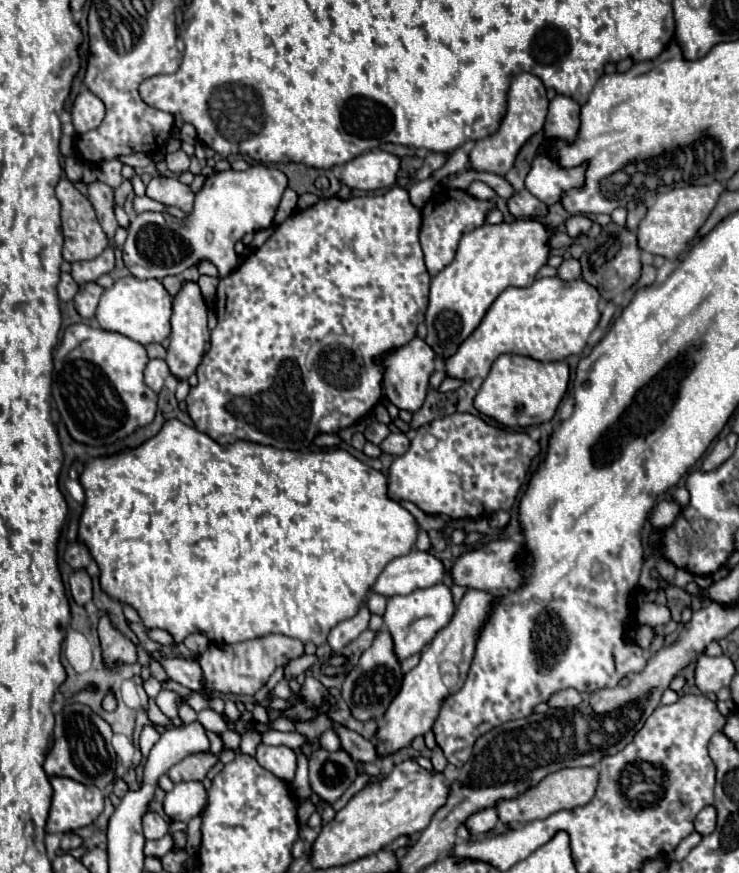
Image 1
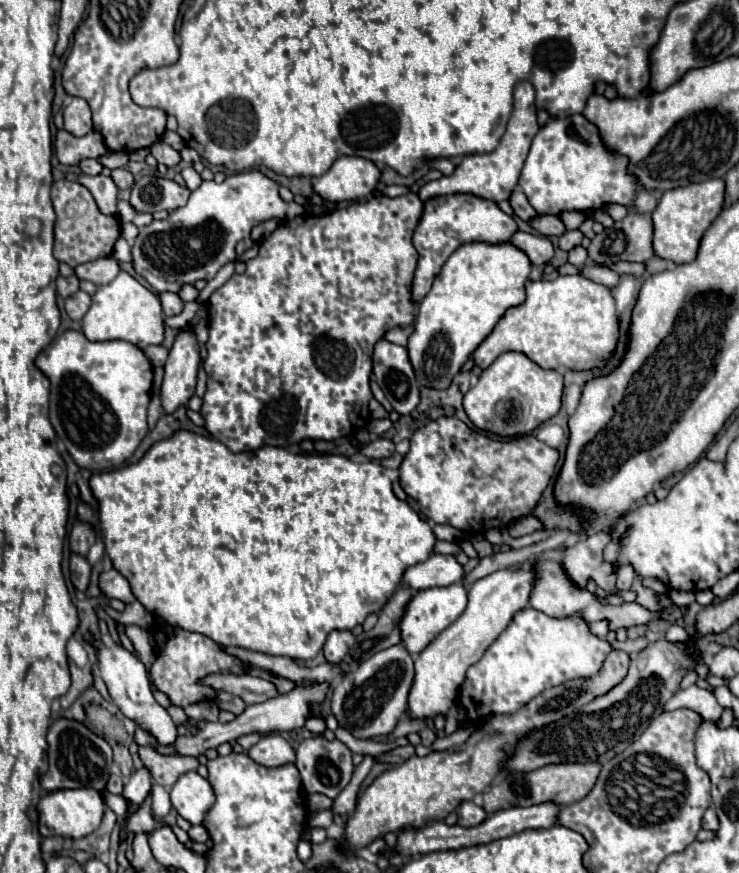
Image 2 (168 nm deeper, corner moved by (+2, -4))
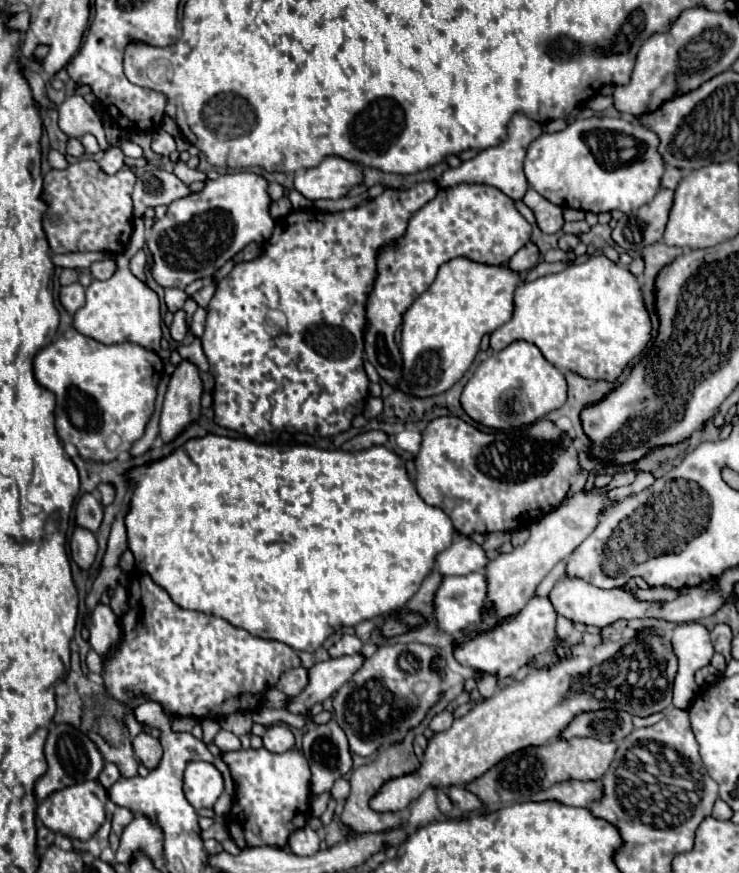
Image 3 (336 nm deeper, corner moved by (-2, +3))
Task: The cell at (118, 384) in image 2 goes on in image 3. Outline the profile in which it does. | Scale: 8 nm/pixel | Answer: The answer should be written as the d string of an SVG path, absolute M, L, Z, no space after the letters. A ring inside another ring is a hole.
M71 327L35 355L33 371L39 385L55 393L59 439L63 443L71 441L83 459L105 463L113 461L121 451L129 451L143 435L155 407L163 361L155 351L131 341L103 345ZM111 435L121 439L115 451L107 447Z

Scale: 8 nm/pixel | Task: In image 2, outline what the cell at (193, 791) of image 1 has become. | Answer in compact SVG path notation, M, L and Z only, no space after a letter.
M187 772L171 788L171 804L191 824L201 824L215 802L215 794L207 778Z

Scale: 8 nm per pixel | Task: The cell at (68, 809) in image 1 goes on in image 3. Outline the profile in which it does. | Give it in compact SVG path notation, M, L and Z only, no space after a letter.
M85 781L71 785L67 789L51 793L47 799L43 799L37 807L37 819L43 821L45 827L49 827L55 833L63 833L71 839L89 839L105 821L105 803L107 803L107 791L99 781Z

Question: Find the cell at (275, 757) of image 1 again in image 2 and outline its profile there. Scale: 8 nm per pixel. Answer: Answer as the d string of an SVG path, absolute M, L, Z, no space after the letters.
M261 736L261 740L249 750L249 756L267 768L295 762L295 752L283 736Z

